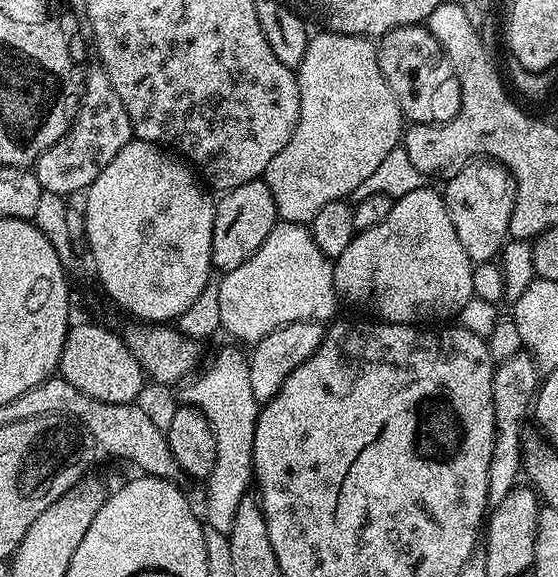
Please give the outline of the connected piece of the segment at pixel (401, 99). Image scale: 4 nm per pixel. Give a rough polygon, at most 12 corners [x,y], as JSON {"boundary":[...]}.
{"boundary":[[427,25],[380,35],[378,64],[409,123],[458,116],[454,64]]}

